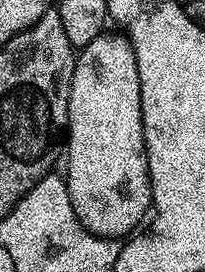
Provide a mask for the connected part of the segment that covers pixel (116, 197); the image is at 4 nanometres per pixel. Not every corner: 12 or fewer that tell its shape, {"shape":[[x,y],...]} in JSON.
{"shape":[[104,31],[77,54],[64,176],[89,233],[152,209],[136,55]]}

